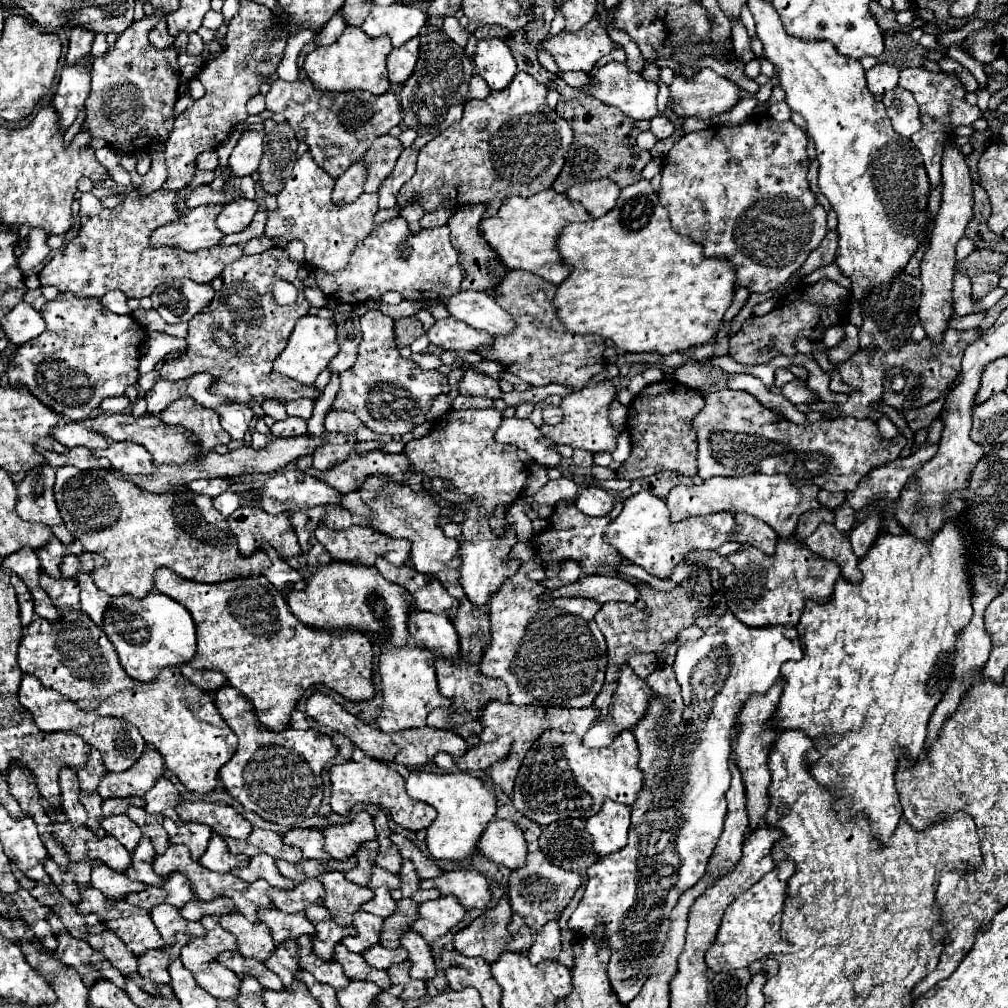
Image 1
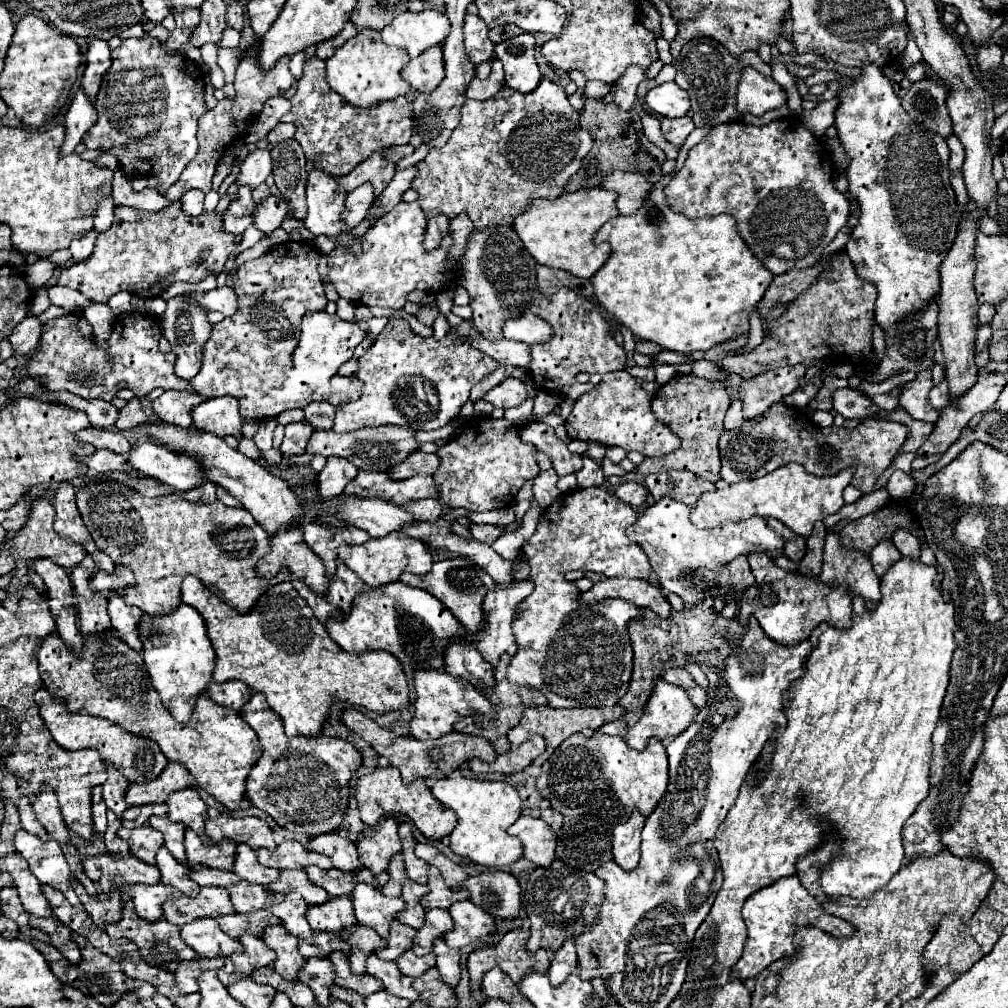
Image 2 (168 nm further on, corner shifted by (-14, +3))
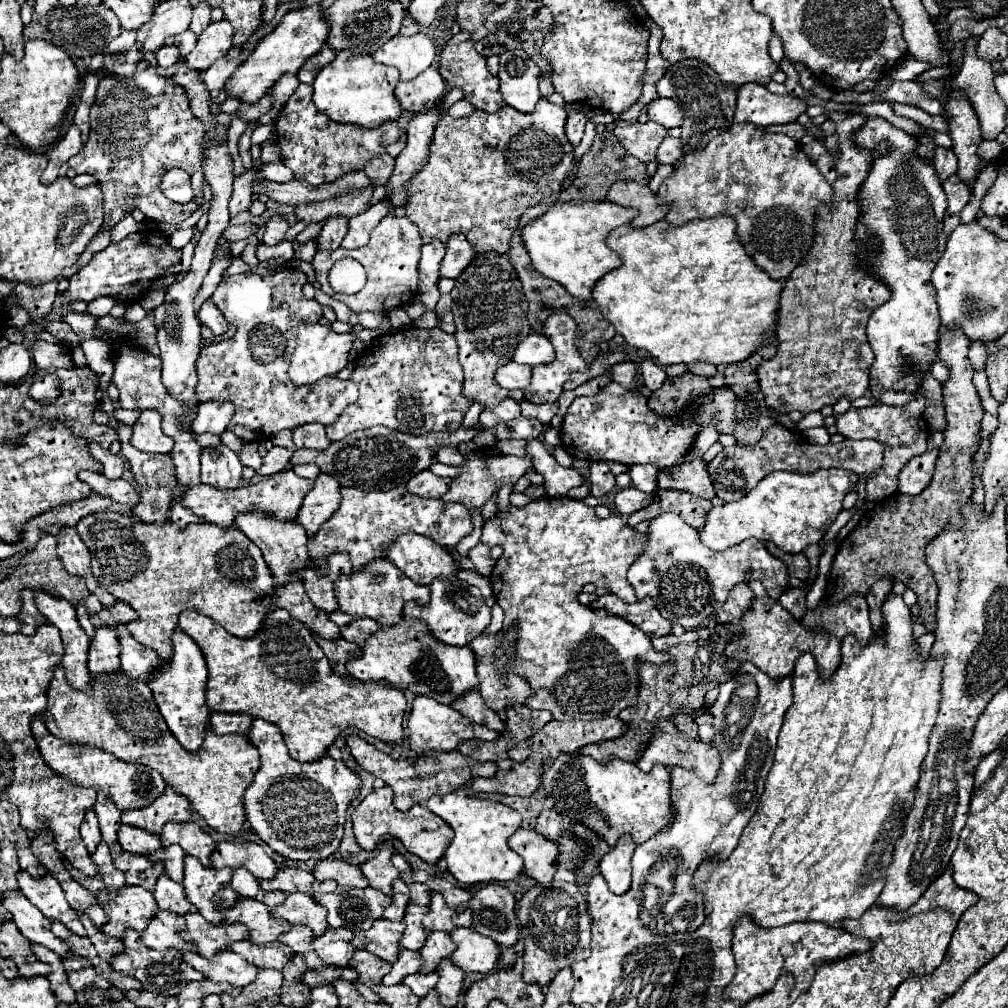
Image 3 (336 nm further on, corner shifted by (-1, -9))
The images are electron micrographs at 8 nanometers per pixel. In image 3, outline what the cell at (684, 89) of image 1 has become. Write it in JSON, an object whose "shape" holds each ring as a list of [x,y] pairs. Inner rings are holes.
{"shape":[[[748,82],[738,88],[734,122],[750,122],[764,128],[794,122],[804,110],[806,104],[794,96],[778,96],[768,92],[762,84]]]}

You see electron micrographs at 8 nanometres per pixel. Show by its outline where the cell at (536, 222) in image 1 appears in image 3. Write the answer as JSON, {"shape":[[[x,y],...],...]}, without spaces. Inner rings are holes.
{"shape":[[[564,202],[550,208],[550,212],[532,220],[522,228],[522,242],[530,256],[532,268],[562,284],[574,298],[588,300],[592,294],[592,284],[606,272],[614,270],[620,260],[612,252],[604,238],[616,226],[628,224],[636,212],[632,208],[616,206],[612,202]]]}

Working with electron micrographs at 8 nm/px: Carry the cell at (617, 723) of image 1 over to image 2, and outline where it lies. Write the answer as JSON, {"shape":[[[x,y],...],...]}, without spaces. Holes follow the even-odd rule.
{"shape":[[[663,678],[657,680],[657,686],[655,686],[655,692],[651,694],[649,702],[647,702],[647,708],[643,712],[643,718],[629,728],[629,734],[625,738],[625,742],[635,748],[635,750],[641,750],[643,746],[647,746],[647,740],[649,738],[659,738],[659,740],[665,740],[665,738],[673,738],[673,736],[679,736],[683,734],[693,722],[695,722],[695,716],[697,716],[697,706],[689,700],[687,692],[679,686],[673,686],[673,684],[667,684]]]}

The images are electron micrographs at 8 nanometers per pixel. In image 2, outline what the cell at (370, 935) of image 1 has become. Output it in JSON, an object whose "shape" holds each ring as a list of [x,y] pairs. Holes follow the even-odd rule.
{"shape":[[[395,920],[391,924],[391,936],[387,940],[387,948],[383,950],[377,950],[375,954],[381,958],[381,960],[391,960],[395,962],[403,952],[411,950],[411,944],[415,940],[415,930],[413,928],[407,928],[405,924],[401,924],[399,920]]]}

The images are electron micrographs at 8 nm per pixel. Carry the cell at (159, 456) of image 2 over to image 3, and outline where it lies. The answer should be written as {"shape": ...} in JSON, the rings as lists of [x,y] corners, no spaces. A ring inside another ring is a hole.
{"shape":[[[288,468],[284,472],[278,472],[274,476],[268,476],[268,478],[260,480],[258,484],[248,484],[244,488],[234,488],[230,492],[218,492],[218,488],[210,488],[208,484],[196,484],[196,486],[186,488],[180,494],[180,504],[184,508],[194,510],[194,514],[204,518],[206,522],[214,522],[222,528],[224,526],[232,528],[234,518],[238,516],[238,512],[246,512],[250,508],[262,508],[262,510],[272,512],[278,520],[288,520],[288,518],[296,518],[296,514],[300,510],[300,504],[302,504],[302,498],[312,488],[312,484],[314,484],[314,480],[300,478],[300,476],[294,474],[292,468]]]}

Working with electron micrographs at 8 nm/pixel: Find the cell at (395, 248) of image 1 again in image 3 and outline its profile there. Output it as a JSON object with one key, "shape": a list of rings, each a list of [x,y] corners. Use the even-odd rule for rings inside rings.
{"shape":[[[388,214],[386,218],[380,220],[380,224],[372,230],[370,234],[370,242],[362,248],[354,248],[354,250],[318,250],[312,266],[316,270],[316,282],[320,284],[322,292],[326,292],[328,296],[330,292],[330,284],[328,284],[328,272],[334,266],[334,262],[338,262],[340,258],[356,258],[368,274],[366,286],[354,294],[354,296],[346,296],[346,294],[332,294],[334,300],[344,302],[352,312],[360,314],[360,312],[374,312],[374,314],[388,314],[394,308],[400,308],[408,302],[412,302],[418,294],[418,258],[420,258],[420,246],[422,246],[422,238],[418,234],[416,224],[412,224],[406,218],[396,218],[392,214]]]}

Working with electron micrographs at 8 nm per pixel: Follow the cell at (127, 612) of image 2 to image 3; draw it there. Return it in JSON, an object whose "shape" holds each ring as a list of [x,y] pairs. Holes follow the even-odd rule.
{"shape":[[[124,624],[114,626],[114,630],[116,630],[118,642],[120,642],[122,670],[128,676],[136,676],[138,680],[146,680],[146,676],[150,676],[150,668],[154,668],[154,664],[160,662],[158,654],[152,648],[146,648],[140,642],[136,642],[130,636],[130,632],[126,632]]]}

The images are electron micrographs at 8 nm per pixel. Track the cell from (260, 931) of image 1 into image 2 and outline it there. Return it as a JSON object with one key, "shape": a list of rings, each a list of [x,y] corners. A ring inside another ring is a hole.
{"shape":[[[273,926],[273,928],[265,928],[263,934],[265,944],[277,952],[277,960],[275,960],[275,972],[281,974],[285,980],[295,982],[299,980],[299,968],[303,968],[303,956],[299,954],[299,938],[291,936],[283,926]]]}

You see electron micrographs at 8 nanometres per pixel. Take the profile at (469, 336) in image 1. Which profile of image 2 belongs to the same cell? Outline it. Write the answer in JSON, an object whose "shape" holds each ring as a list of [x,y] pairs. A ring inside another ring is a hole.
{"shape":[[[473,332],[469,336],[471,346],[475,346],[477,350],[481,350],[483,354],[491,356],[493,360],[501,362],[503,366],[521,366],[525,368],[531,362],[531,348],[529,344],[521,344],[521,342],[513,342],[513,340],[485,340],[479,336],[479,332]]]}

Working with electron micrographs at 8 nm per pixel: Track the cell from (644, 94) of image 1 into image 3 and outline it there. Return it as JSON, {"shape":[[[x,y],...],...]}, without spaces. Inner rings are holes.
{"shape":[[[656,98],[648,104],[648,118],[652,122],[662,124],[664,128],[674,128],[674,126],[682,126],[684,120],[684,112],[682,108],[668,98]]]}

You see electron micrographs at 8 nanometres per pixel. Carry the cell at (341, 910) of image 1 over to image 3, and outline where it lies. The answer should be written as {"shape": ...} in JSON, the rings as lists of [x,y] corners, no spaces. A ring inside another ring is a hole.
{"shape":[[[378,918],[372,922],[372,928],[354,932],[352,944],[360,950],[368,950],[386,962],[394,962],[398,956],[398,940],[402,936],[404,922],[390,922]]]}

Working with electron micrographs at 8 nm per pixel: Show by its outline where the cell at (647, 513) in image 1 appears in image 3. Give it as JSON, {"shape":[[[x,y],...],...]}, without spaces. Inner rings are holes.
{"shape":[[[660,514],[650,520],[644,550],[628,570],[628,580],[636,596],[650,596],[666,620],[686,630],[704,626],[714,618],[714,612],[724,604],[730,588],[750,578],[760,580],[772,598],[778,598],[780,592],[788,588],[786,566],[764,548],[764,542],[748,538],[732,548],[714,552],[698,540],[696,528],[688,526],[676,514]]]}

